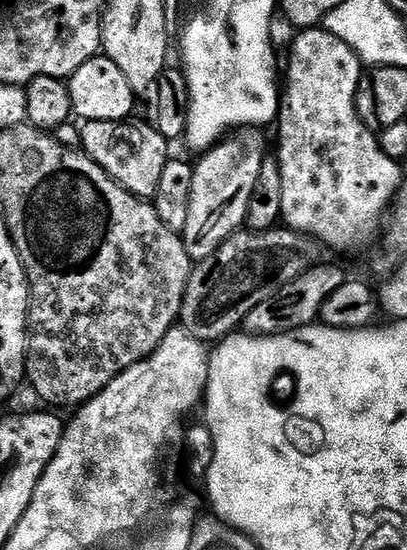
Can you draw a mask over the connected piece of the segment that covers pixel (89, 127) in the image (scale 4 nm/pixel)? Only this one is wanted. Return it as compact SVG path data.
M97 120L83 122L81 126L82 151L88 154L98 166L105 168L113 180L122 186L132 187L141 182L140 197L151 200L157 192L157 184L161 184L161 172L165 172L165 164L169 161L167 154L167 134L159 130L150 121L135 122L136 120Z

